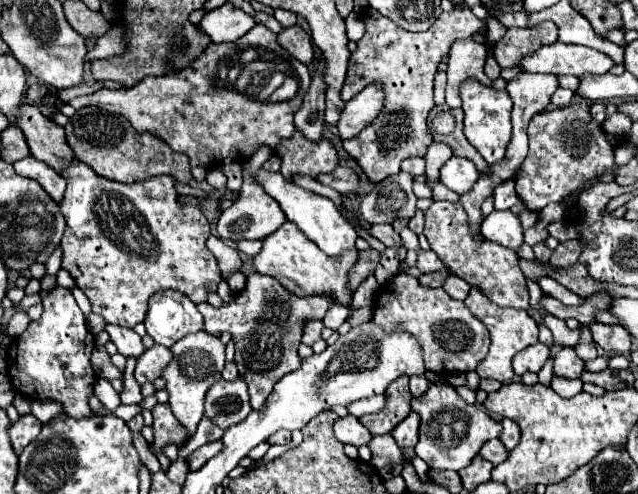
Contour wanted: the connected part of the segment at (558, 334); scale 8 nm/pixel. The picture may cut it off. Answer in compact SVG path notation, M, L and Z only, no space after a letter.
M543 313L541 319L543 319L543 323L551 329L551 333L553 333L553 343L555 343L555 345L559 345L559 347L575 347L577 339L579 339L579 331L567 329L565 321L553 317L551 313Z

